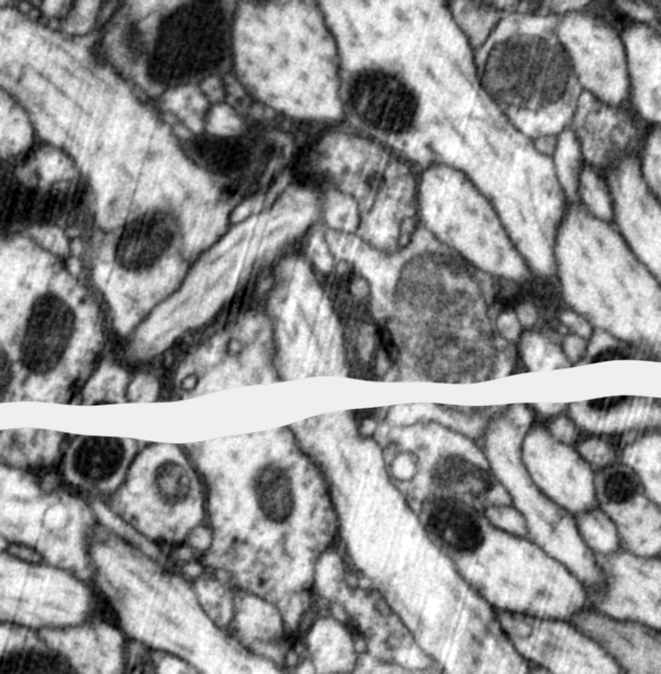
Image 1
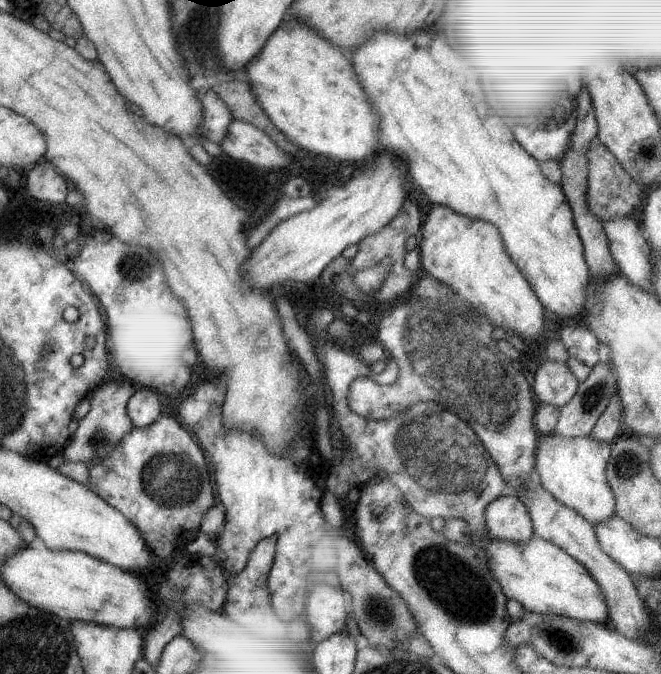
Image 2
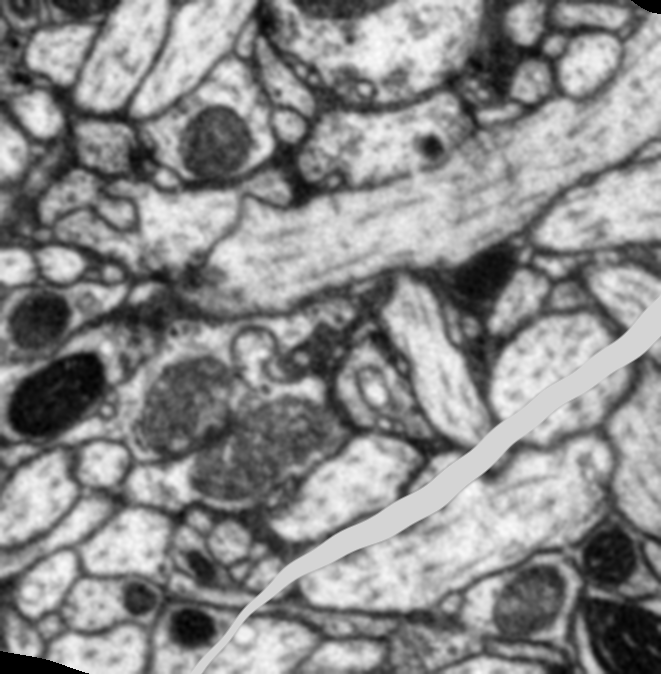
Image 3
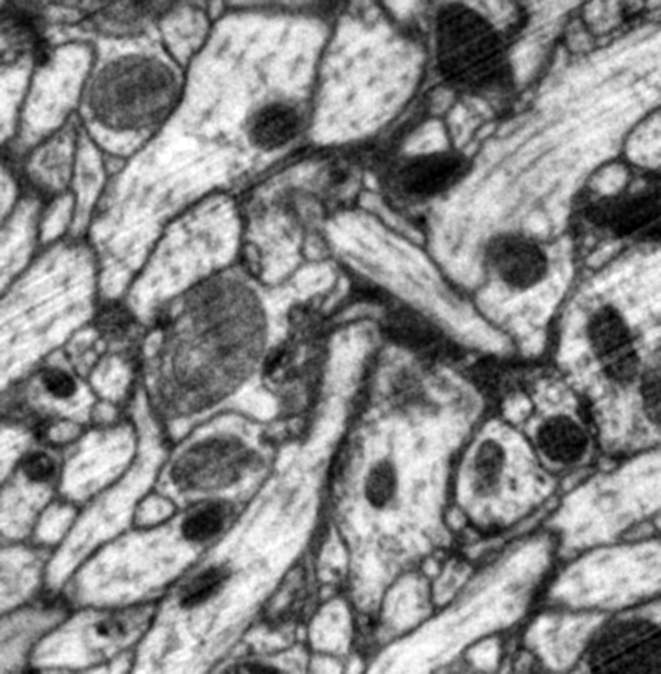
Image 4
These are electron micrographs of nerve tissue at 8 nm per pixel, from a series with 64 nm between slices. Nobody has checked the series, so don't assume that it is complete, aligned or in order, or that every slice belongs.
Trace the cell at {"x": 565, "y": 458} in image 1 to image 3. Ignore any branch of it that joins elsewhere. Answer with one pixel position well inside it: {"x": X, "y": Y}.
{"x": 136, "y": 541}

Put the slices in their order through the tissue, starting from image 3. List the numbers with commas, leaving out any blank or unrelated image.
3, 2, 4, 1

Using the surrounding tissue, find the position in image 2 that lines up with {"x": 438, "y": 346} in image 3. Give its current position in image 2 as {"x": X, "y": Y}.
{"x": 325, "y": 219}

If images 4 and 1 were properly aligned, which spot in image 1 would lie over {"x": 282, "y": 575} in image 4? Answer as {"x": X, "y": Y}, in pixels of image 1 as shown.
{"x": 378, "y": 585}

